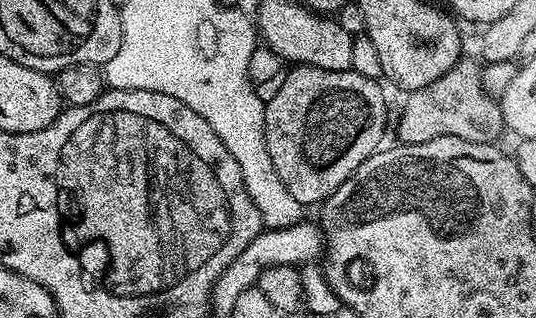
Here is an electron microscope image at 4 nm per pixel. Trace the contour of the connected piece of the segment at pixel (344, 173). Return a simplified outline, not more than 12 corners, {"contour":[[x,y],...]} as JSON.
{"contour":[[284,73],[265,105],[267,154],[317,206],[382,147],[382,85]]}

